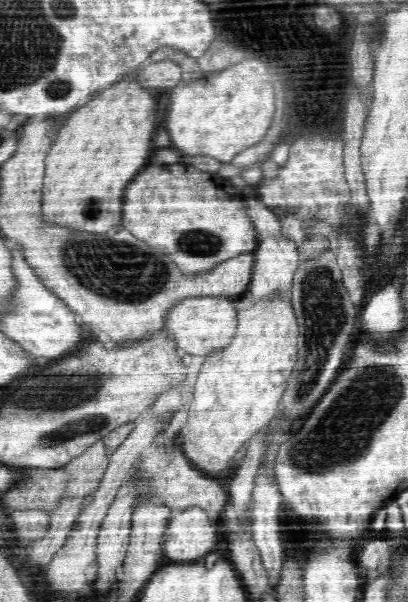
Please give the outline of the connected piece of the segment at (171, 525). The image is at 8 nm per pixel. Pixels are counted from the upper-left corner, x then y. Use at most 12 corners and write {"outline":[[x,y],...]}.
{"outline":[[197,506],[168,521],[162,550],[173,561],[199,562],[217,529]]}

